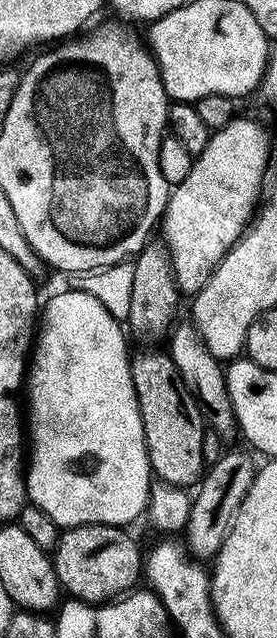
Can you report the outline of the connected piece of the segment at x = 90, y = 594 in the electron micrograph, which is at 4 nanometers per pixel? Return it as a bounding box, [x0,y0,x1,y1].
[52,524,144,604]

